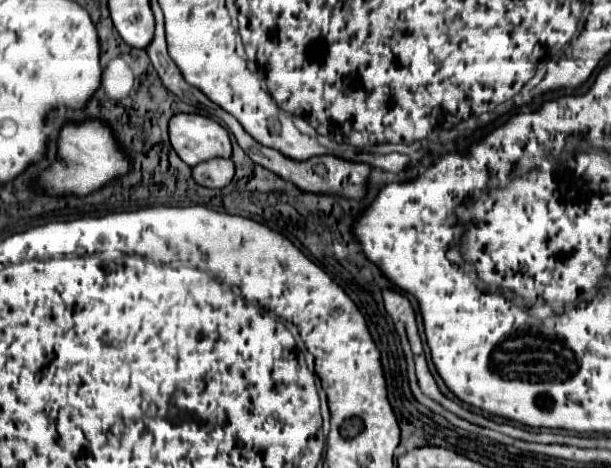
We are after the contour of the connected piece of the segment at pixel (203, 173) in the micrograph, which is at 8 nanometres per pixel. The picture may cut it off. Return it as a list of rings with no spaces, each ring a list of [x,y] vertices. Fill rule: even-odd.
[[[224,158],[206,160],[192,168],[192,178],[204,188],[224,188],[234,176],[234,162]]]

